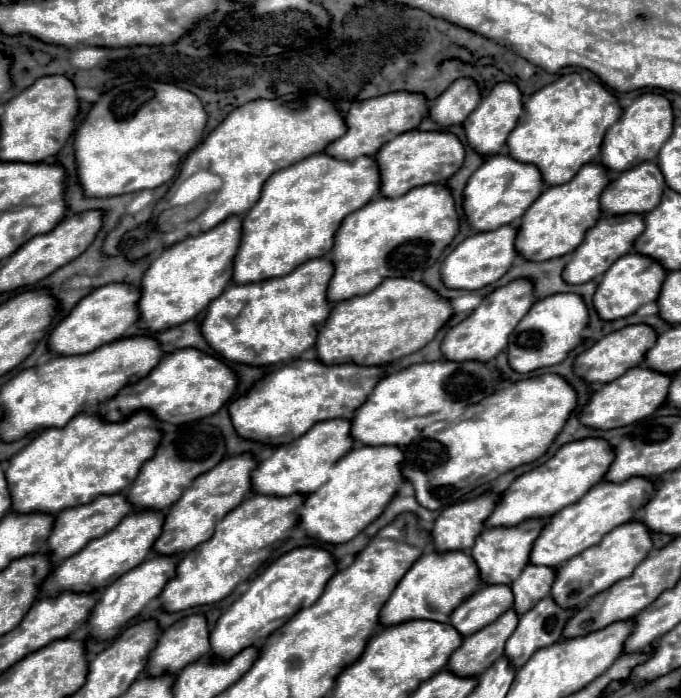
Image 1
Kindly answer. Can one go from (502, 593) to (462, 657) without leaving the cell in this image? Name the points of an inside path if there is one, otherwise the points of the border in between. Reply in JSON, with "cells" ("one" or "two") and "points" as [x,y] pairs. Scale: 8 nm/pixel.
{"cells":"two","points":[[463,638],[477,633],[486,625],[490,625],[490,623],[494,623],[500,615],[513,608]]}

